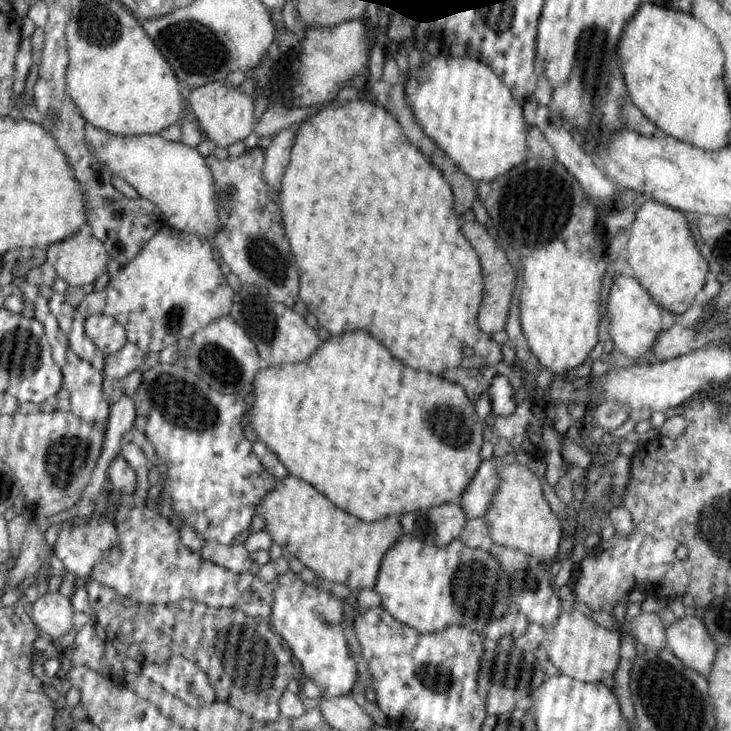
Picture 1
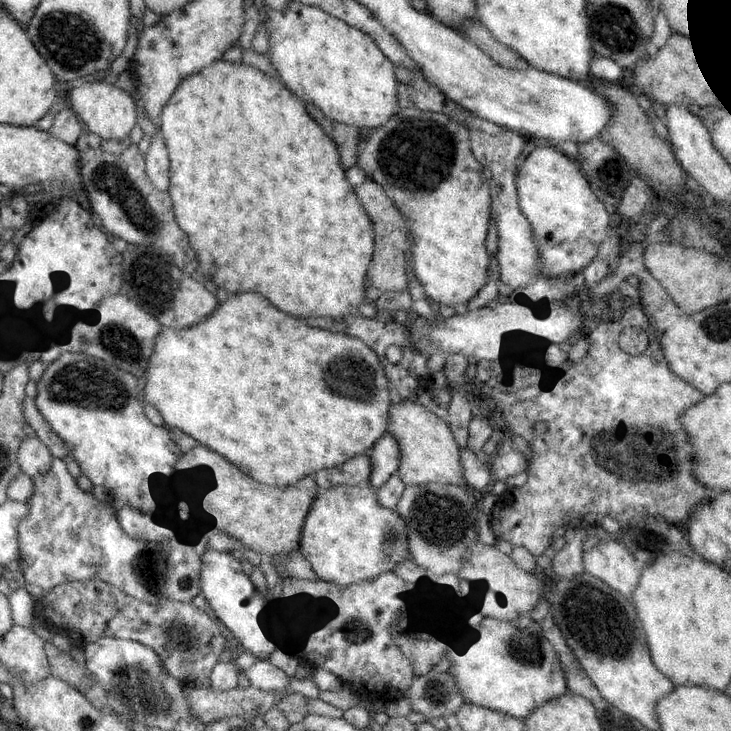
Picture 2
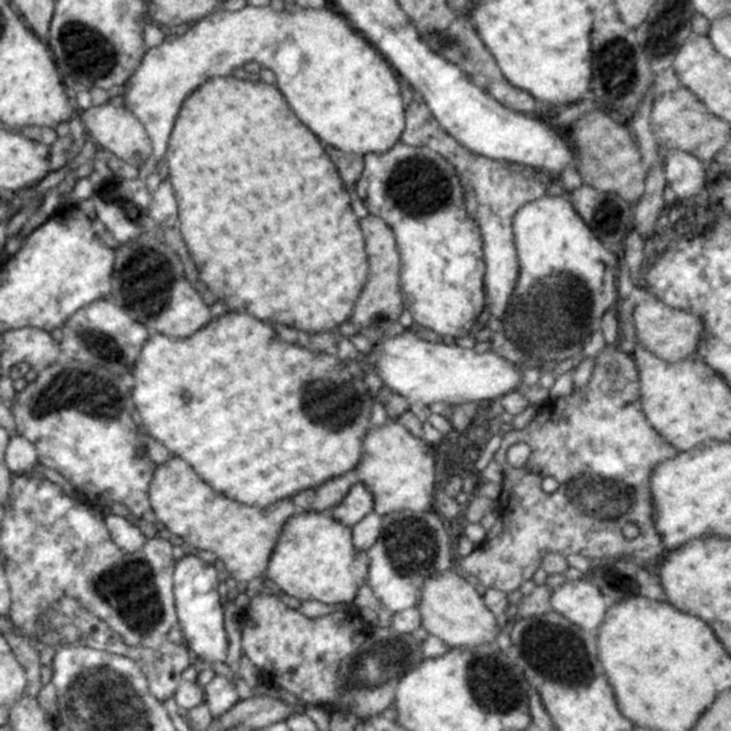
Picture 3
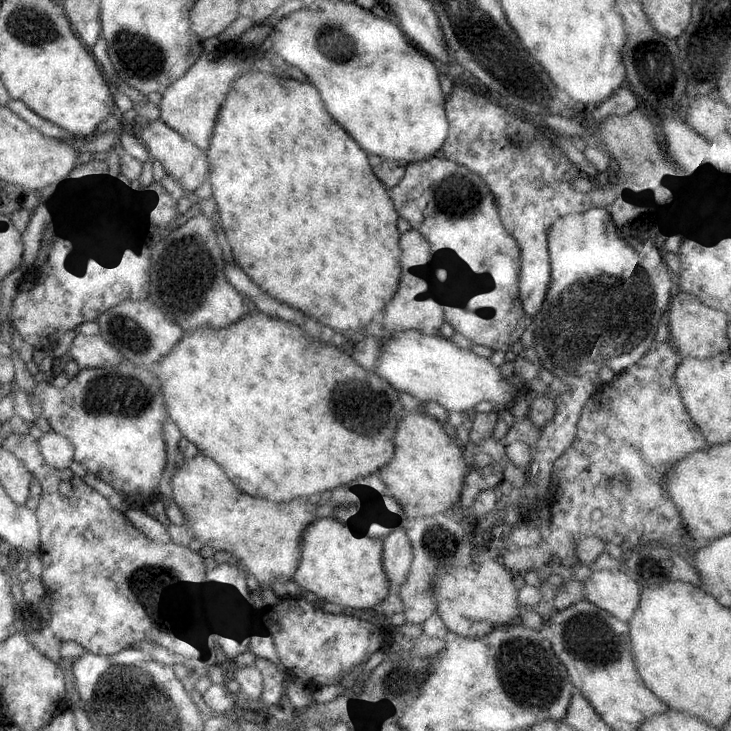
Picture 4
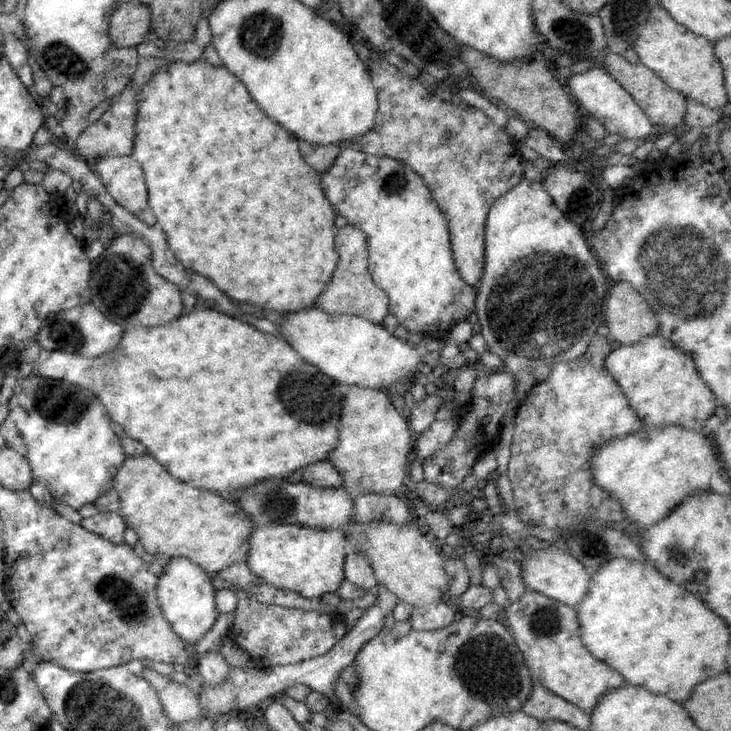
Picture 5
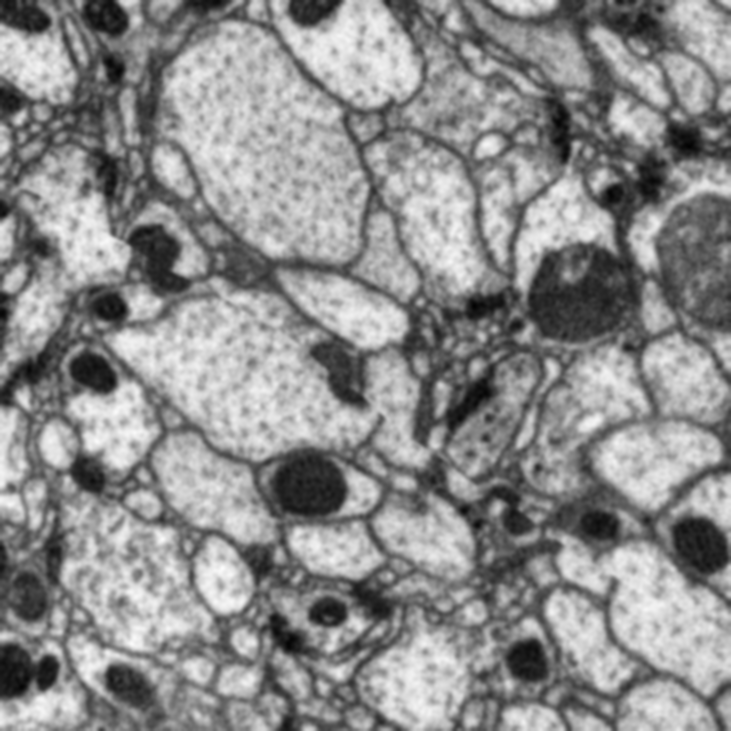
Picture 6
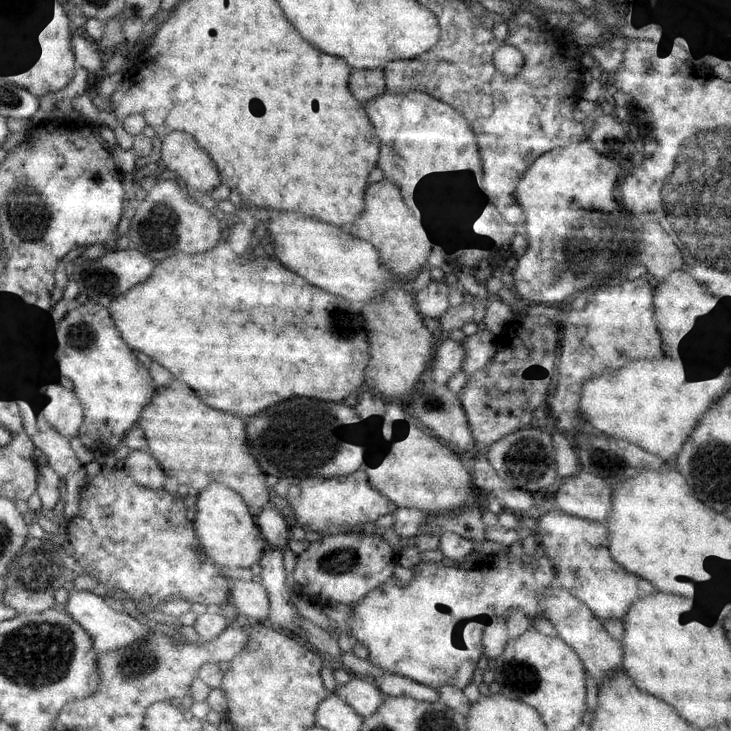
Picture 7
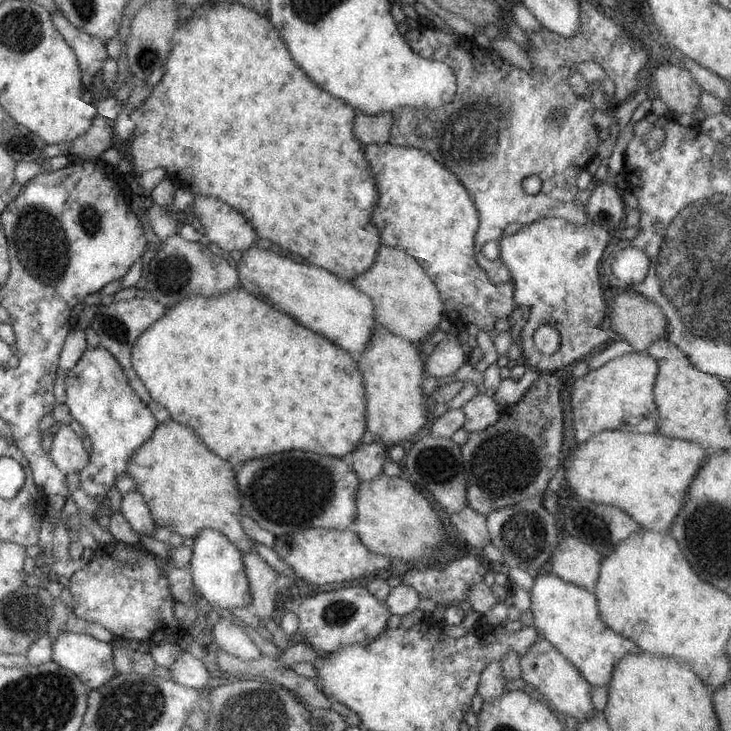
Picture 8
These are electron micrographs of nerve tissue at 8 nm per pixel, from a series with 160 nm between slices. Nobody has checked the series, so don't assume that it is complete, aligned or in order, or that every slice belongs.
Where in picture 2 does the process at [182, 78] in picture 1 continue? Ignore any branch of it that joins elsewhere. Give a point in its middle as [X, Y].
[81, 24]

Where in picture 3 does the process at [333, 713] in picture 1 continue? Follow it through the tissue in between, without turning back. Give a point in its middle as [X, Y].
[221, 696]

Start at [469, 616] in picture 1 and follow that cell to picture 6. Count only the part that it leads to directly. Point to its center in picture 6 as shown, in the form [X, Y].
[346, 551]

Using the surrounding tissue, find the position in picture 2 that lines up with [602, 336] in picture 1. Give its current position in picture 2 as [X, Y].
[506, 280]

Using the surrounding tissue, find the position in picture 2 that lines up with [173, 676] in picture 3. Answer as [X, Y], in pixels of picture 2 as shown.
[197, 657]

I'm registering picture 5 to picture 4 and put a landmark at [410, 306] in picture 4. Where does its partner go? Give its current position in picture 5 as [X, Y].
[361, 297]

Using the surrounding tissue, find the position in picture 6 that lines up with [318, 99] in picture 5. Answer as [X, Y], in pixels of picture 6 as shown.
[369, 76]

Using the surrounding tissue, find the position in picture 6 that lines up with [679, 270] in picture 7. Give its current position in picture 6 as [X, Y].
[657, 325]

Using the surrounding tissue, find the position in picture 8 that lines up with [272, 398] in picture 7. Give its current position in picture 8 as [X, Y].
[284, 454]

